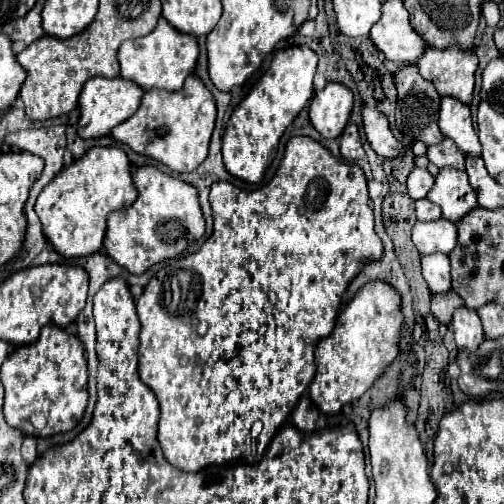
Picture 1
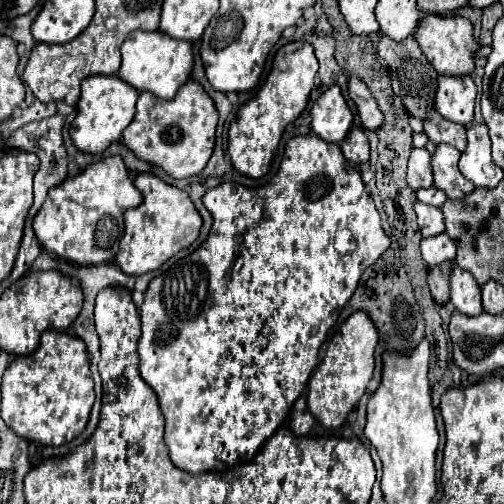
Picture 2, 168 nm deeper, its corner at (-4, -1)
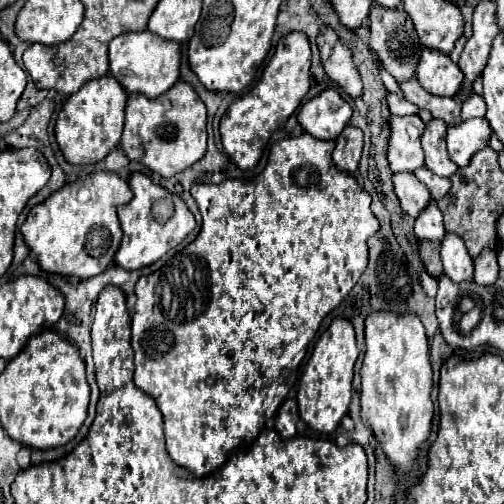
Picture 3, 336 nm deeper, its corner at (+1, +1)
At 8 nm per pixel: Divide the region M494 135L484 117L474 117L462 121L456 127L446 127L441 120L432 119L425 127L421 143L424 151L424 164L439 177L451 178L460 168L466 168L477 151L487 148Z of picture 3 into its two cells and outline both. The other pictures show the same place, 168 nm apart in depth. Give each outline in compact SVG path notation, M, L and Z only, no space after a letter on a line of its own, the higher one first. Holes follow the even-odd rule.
M484 117L462 121L461 125L448 127L446 146L451 160L458 168L466 168L477 151L487 148L494 135Z
M432 119L425 127L421 143L425 167L436 176L451 178L460 168L449 157L446 146L447 129L441 120Z

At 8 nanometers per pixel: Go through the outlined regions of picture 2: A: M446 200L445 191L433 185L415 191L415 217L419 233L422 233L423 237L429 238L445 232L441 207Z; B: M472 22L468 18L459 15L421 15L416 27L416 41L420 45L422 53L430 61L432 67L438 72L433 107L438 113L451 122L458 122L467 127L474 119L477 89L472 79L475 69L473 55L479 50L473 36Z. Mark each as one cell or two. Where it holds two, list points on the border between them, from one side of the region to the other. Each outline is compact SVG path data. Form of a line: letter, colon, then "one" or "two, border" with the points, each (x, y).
A: two, border (415, 199), (417, 198), (440, 208)
B: two, border (439, 75), (441, 73), (471, 75)

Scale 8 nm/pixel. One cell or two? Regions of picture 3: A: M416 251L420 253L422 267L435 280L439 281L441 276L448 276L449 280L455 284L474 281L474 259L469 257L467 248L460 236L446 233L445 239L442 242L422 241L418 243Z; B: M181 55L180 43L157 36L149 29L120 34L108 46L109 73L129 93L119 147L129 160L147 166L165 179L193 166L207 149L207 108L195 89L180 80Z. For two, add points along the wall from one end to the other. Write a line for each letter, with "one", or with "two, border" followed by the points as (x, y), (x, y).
A: two, border (441, 242), (439, 255), (444, 275)
B: two, border (179, 80), (153, 99), (138, 92), (129, 93)

